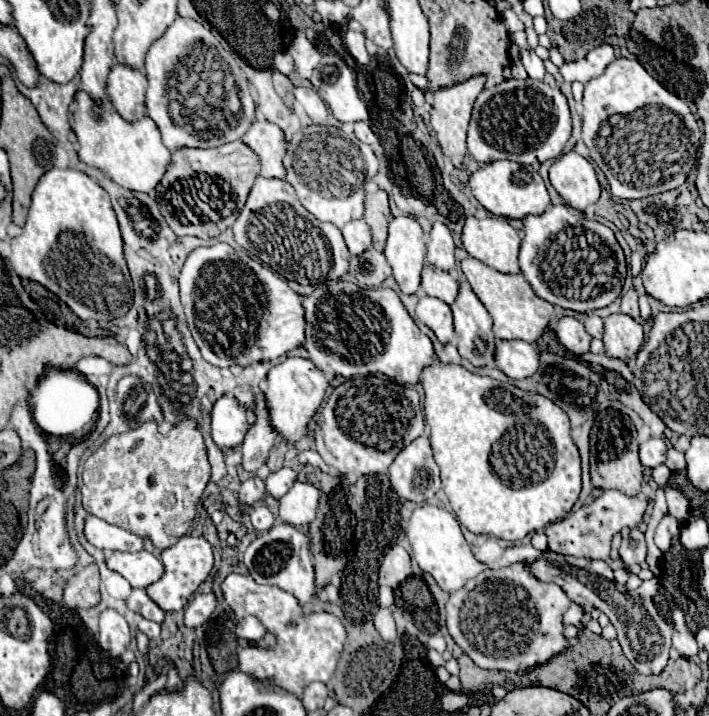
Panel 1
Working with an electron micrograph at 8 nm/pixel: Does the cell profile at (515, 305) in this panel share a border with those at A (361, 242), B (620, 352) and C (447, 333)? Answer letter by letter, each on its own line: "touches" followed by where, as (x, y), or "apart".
A: apart
B: apart
C: apart

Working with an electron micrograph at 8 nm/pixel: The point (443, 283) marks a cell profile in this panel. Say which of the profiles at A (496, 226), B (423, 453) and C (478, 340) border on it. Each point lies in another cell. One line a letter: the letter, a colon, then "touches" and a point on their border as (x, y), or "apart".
A: apart
B: apart
C: touches (458, 290)

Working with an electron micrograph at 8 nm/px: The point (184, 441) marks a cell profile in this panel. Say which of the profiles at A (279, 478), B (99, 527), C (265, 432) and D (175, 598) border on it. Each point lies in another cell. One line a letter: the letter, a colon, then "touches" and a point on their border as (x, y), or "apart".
A: apart
B: touches (117, 525)
C: apart
D: touches (176, 541)

